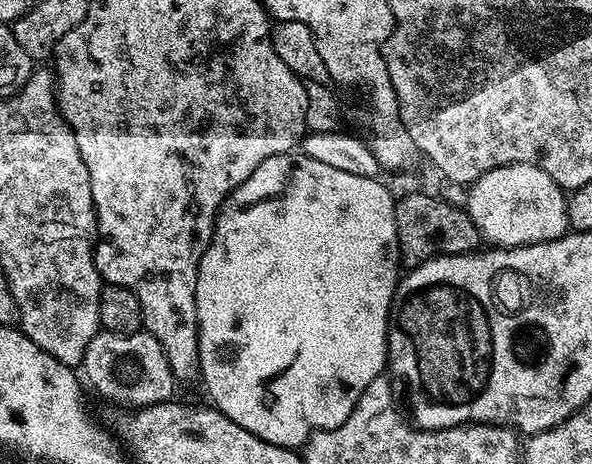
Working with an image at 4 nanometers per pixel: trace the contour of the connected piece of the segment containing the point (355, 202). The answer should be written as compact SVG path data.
M300 152L280 154L263 160L263 164L259 164L259 168L255 168L255 172L251 172L251 176L247 176L247 180L243 180L243 184L239 184L239 188L235 188L229 193L229 197L221 205L221 209L217 212L217 223L213 226L213 239L209 242L207 252L203 252L203 260L199 264L197 279L195 280L197 335L199 336L199 360L201 361L199 378L202 383L205 381L205 390L209 393L210 398L208 398L208 401L216 409L220 410L222 414L227 415L239 428L243 428L246 434L259 436L261 442L275 444L279 448L304 447L305 443L309 441L309 437L317 433L317 431L339 428L339 424L343 424L343 420L347 420L347 416L351 416L351 412L355 408L359 396L367 388L367 384L371 384L371 380L382 377L386 373L389 356L389 310L393 307L393 294L397 290L399 281L397 266L400 267L402 265L397 229L395 228L396 207L395 194L392 194L381 183L381 180L368 178L367 176L351 176L351 172L339 172L339 168L330 168L328 164L319 164L319 160L311 160L307 155Z

